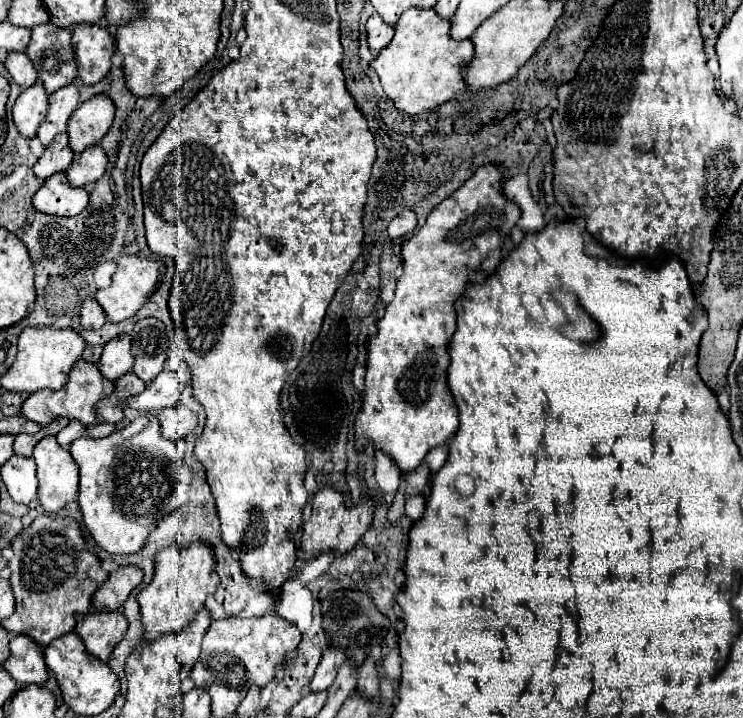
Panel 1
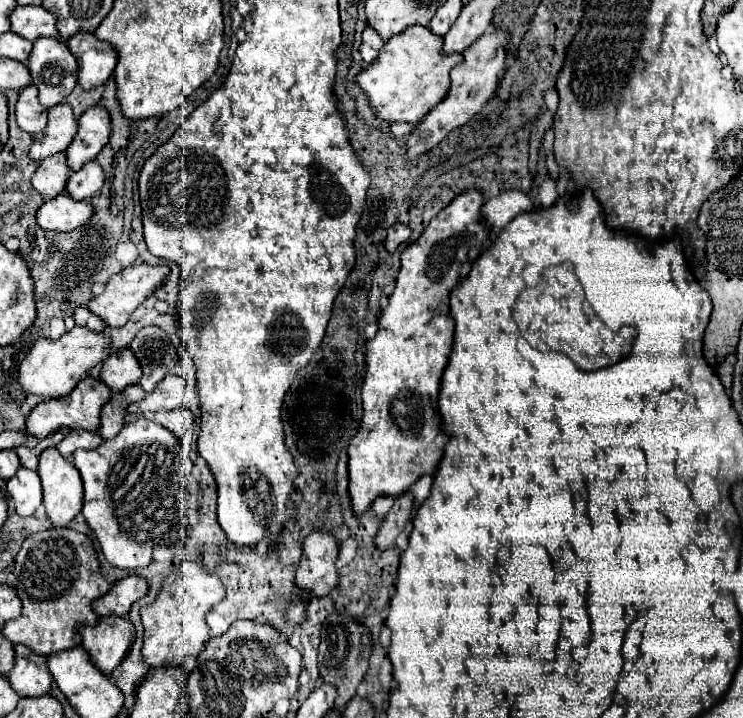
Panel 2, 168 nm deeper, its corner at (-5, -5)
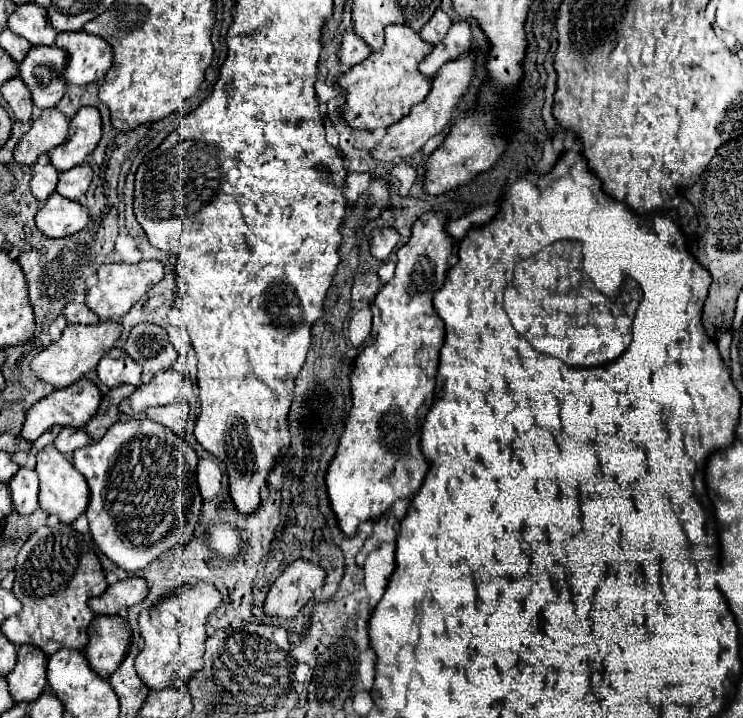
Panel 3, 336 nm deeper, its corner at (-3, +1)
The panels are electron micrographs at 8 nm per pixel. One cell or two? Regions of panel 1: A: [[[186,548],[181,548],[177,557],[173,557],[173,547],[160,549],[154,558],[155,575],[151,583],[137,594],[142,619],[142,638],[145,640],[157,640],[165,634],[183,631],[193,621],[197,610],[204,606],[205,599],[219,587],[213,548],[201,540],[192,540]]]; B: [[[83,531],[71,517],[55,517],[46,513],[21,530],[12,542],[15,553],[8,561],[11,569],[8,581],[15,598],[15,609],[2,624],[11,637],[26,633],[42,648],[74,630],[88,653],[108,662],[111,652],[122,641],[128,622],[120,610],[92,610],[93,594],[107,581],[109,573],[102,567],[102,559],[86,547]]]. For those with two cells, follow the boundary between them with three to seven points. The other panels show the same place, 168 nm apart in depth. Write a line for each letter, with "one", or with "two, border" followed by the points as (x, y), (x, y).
A: one
B: two, border (92, 610), (86, 613), (78, 613), (75, 616), (74, 629)

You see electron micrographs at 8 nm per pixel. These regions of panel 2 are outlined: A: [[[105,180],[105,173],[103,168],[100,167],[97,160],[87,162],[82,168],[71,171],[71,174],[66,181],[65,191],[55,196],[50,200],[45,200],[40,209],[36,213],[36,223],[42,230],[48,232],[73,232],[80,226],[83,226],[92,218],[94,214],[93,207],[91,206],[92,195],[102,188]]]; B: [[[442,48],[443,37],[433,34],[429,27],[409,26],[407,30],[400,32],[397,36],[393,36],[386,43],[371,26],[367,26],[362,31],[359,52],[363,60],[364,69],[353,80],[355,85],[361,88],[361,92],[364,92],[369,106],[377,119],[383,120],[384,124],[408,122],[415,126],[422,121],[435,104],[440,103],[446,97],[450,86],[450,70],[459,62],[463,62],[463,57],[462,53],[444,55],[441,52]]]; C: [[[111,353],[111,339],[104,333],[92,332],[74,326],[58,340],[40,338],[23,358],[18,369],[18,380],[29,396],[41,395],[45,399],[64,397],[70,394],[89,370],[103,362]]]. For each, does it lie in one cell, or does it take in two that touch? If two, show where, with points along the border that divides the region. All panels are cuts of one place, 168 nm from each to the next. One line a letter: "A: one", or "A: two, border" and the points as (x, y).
A: two, border (65, 190), (73, 199), (87, 200), (89, 202)
B: two, border (384, 43), (375, 59), (364, 66)
C: one

